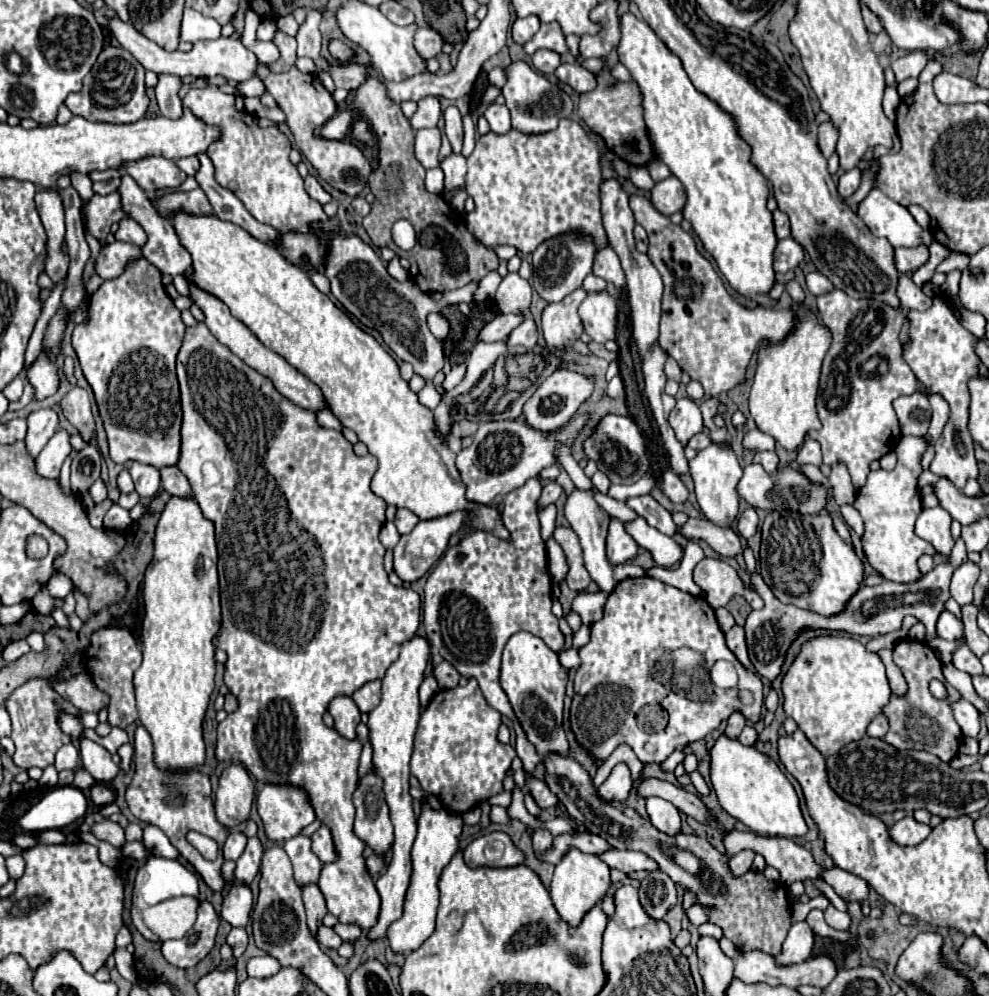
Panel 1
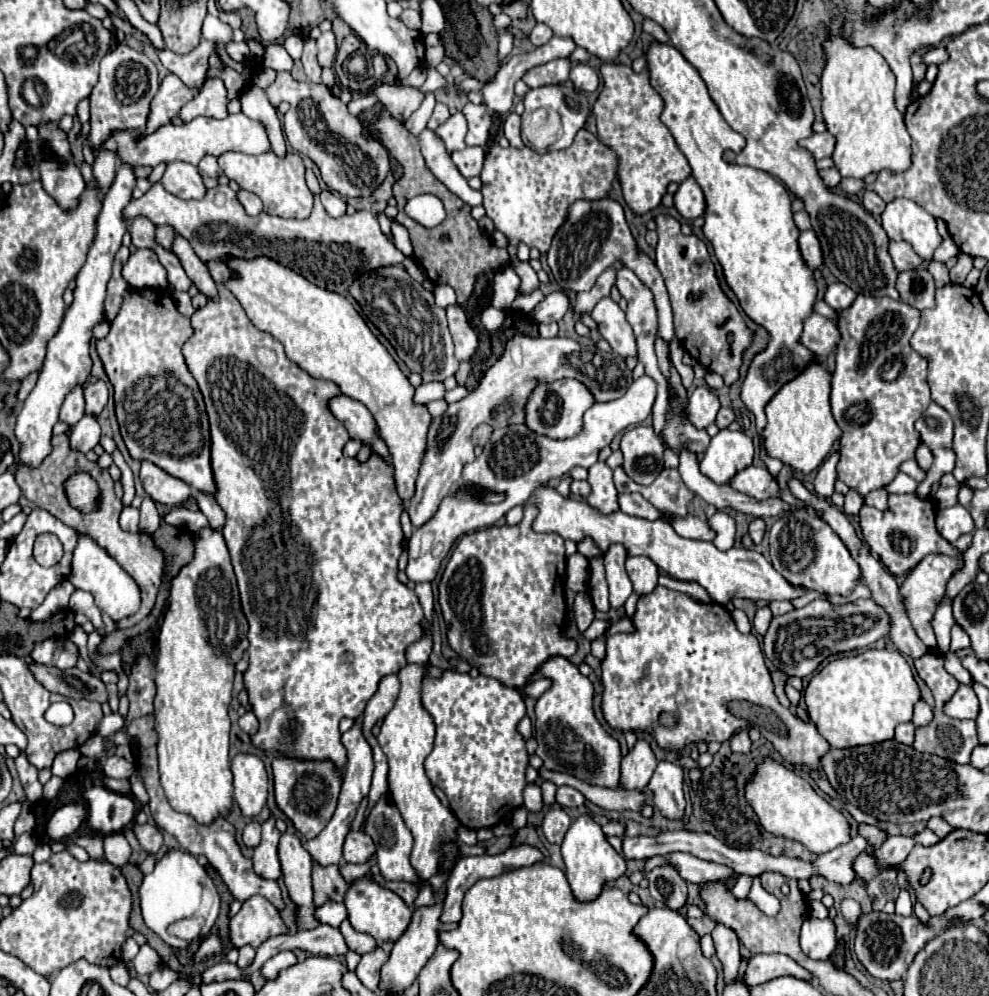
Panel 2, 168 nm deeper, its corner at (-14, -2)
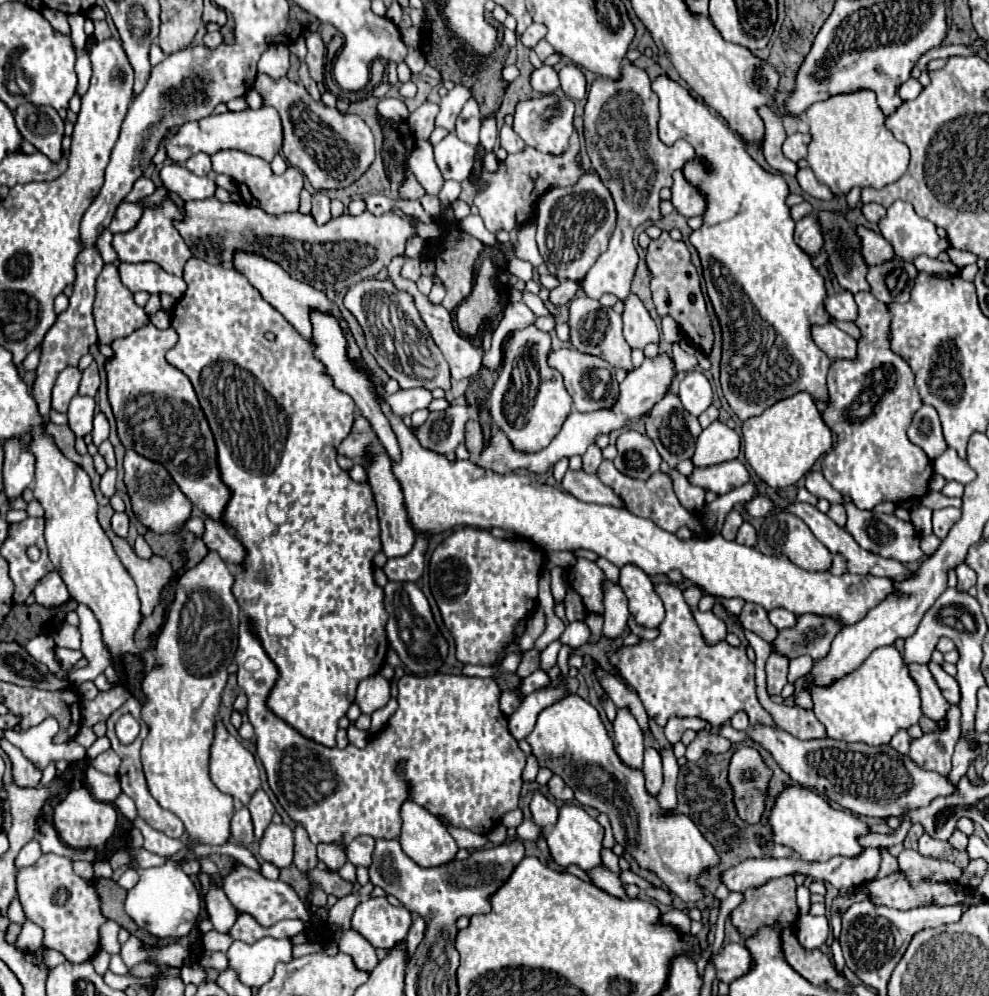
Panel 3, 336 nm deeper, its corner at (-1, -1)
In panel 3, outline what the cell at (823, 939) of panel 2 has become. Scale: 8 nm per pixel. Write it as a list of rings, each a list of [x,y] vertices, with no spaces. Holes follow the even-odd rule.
[[[812,914],[800,916],[794,928],[796,928],[796,938],[806,950],[820,948],[830,936],[830,924],[826,916],[812,916]]]

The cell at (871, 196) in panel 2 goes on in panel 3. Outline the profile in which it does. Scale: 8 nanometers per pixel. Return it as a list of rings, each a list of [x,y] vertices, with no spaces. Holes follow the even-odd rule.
[[[864,204],[862,212],[864,212],[866,220],[868,220],[868,222],[874,222],[874,224],[880,222],[880,218],[886,216],[886,208],[880,206],[880,204]]]

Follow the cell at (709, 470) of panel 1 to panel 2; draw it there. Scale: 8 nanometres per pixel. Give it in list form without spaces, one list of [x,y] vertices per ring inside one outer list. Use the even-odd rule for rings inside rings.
[[[723,429],[713,439],[701,459],[701,473],[717,485],[729,485],[735,473],[747,469],[753,461],[753,443],[743,431]]]

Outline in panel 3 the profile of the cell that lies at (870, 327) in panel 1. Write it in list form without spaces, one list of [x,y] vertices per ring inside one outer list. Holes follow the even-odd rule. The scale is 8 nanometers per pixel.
[[[870,292],[856,294],[858,304],[858,328],[862,330],[862,338],[858,342],[858,358],[856,360],[834,360],[828,372],[828,392],[830,402],[824,412],[824,422],[836,434],[836,446],[822,460],[824,478],[838,492],[850,496],[850,500],[860,510],[872,510],[880,502],[900,504],[910,498],[924,498],[928,494],[928,482],[934,474],[932,460],[914,446],[906,430],[914,412],[922,406],[918,390],[914,386],[914,374],[910,366],[890,350],[890,312],[886,304],[876,300]]]

